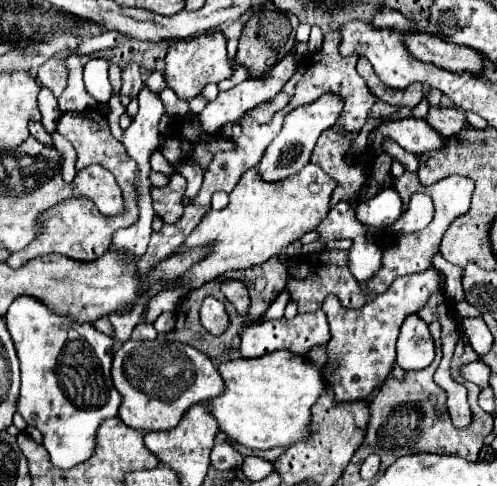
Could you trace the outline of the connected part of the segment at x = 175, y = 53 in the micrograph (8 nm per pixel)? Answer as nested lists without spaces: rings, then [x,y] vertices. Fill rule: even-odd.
[[[221,31],[203,33],[203,35],[181,39],[181,41],[171,41],[167,55],[165,55],[165,71],[163,71],[167,87],[173,89],[179,99],[191,101],[193,97],[197,97],[203,91],[207,83],[219,83],[223,79],[229,79],[233,73],[233,67],[227,57],[225,45],[227,41]]]

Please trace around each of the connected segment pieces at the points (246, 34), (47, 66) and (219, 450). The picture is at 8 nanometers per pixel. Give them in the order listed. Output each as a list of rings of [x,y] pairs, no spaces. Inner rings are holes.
[[[257,11],[239,37],[239,47],[235,55],[235,63],[249,71],[249,77],[259,77],[259,73],[267,73],[271,65],[277,65],[295,45],[295,31],[297,31],[297,17],[291,13],[279,11]]]
[[[53,59],[53,61],[45,61],[45,63],[37,69],[35,79],[37,79],[37,83],[39,83],[41,87],[51,89],[53,95],[59,97],[59,95],[63,93],[63,89],[67,87],[67,75],[69,75],[69,73],[67,73],[65,61]]]
[[[219,443],[211,451],[211,465],[215,469],[239,469],[243,463],[243,457],[237,453],[237,449],[229,443]]]

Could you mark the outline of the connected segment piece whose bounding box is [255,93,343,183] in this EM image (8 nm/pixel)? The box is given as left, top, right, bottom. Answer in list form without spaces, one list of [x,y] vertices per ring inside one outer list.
[[[325,93],[315,103],[303,105],[303,107],[297,107],[295,111],[291,111],[285,117],[285,125],[283,125],[281,133],[273,139],[273,143],[267,147],[263,159],[255,167],[257,173],[259,173],[259,177],[263,181],[269,181],[271,183],[271,181],[281,181],[281,179],[285,179],[289,175],[299,173],[309,163],[311,151],[313,151],[319,135],[337,121],[341,109],[343,109],[343,101],[339,97],[335,97],[333,93]]]

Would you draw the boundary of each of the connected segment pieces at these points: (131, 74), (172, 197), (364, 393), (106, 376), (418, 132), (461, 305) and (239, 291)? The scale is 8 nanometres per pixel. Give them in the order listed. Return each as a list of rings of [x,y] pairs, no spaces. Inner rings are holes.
[[[135,63],[127,64],[121,70],[122,88],[121,95],[128,97],[137,97],[141,87],[143,87],[143,79],[141,79],[141,71]]]
[[[175,173],[167,187],[151,189],[153,195],[153,209],[163,219],[163,223],[175,223],[183,213],[183,193],[185,193],[187,181],[181,177],[181,173]]]
[[[435,269],[397,277],[385,293],[377,295],[361,309],[343,309],[339,299],[331,295],[325,299],[323,311],[329,319],[331,341],[327,343],[327,365],[321,369],[321,375],[333,389],[337,403],[369,399],[387,381],[395,367],[395,343],[405,317],[417,313],[427,303],[429,295],[439,289],[439,277],[443,279]]]
[[[17,297],[7,315],[7,329],[17,349],[21,363],[21,395],[17,401],[17,411],[21,417],[43,433],[43,445],[51,455],[51,463],[59,469],[71,469],[87,461],[95,451],[95,431],[103,419],[115,417],[121,405],[121,395],[111,381],[111,361],[115,353],[115,341],[105,333],[97,331],[91,323],[75,323],[67,317],[59,317],[49,311],[43,303],[33,297]]]
[[[397,119],[397,121],[383,121],[371,135],[369,135],[369,149],[379,155],[381,141],[389,137],[399,147],[413,155],[423,155],[427,151],[445,149],[445,139],[423,119]]]
[[[465,299],[455,305],[455,313],[457,313],[459,317],[479,317],[479,315],[481,315],[481,313],[479,313],[473,305],[469,305]]]
[[[225,281],[221,285],[221,291],[235,305],[235,309],[239,313],[247,313],[247,309],[249,309],[249,293],[247,293],[247,287],[241,281]]]

